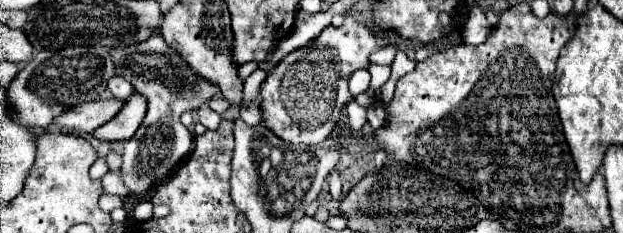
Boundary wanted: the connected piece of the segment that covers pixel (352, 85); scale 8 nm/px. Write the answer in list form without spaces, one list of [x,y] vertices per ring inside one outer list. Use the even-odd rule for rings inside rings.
[[[358,69],[352,73],[352,77],[348,79],[348,89],[352,97],[358,97],[360,93],[364,93],[370,87],[370,73],[368,69]]]

